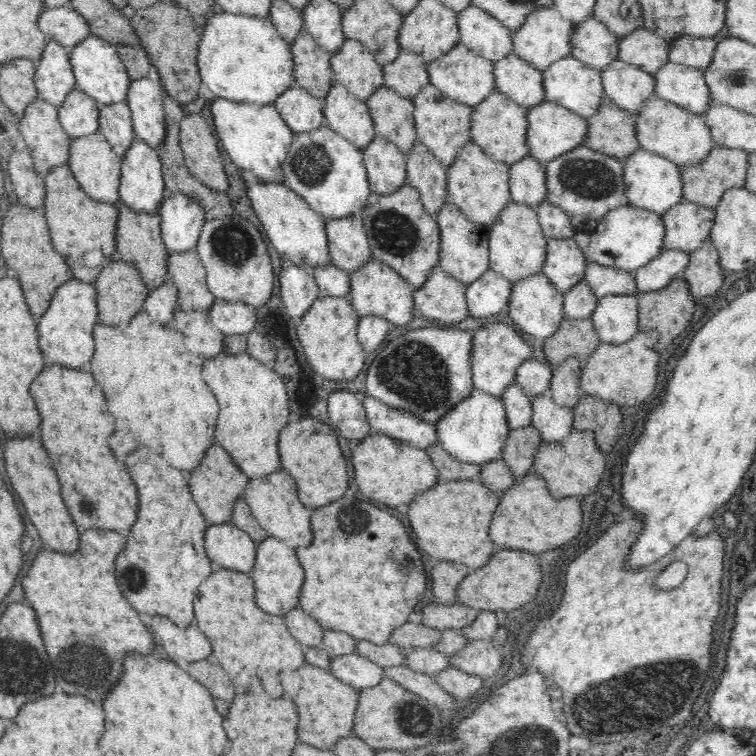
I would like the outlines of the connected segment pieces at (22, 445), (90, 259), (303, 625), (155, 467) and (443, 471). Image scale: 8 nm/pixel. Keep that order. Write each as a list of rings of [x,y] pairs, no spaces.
[[[30,438],[8,440],[4,450],[4,462],[10,484],[16,490],[22,506],[26,508],[28,518],[42,532],[42,540],[50,544],[50,547],[57,548],[58,552],[74,550],[78,545],[81,529],[70,517],[66,503],[59,494],[59,482],[54,480],[54,470],[50,468],[50,460],[46,460],[46,450],[42,448],[40,440],[30,440]]]
[[[67,164],[55,165],[50,172],[44,174],[44,180],[45,198],[41,210],[46,217],[51,243],[55,251],[67,260],[67,264],[76,279],[86,283],[94,283],[100,270],[118,258],[115,248],[115,222],[118,210],[115,210],[115,204],[94,200],[82,191],[82,187],[79,186],[78,182],[75,182],[74,175],[71,175],[70,167]]]
[[[300,606],[288,610],[283,614],[283,618],[292,636],[303,647],[322,645],[322,625]]]
[[[134,450],[126,458],[126,466],[138,486],[140,510],[138,510],[138,520],[128,536],[130,550],[120,550],[115,557],[116,581],[137,612],[144,612],[153,617],[168,616],[176,626],[186,628],[194,622],[196,590],[199,584],[202,584],[202,580],[210,574],[210,560],[202,546],[203,533],[206,532],[208,522],[194,502],[190,487],[187,486],[188,478],[180,476],[178,470],[168,470],[168,464],[158,454],[152,454],[148,450]]]
[[[438,440],[426,448],[426,453],[434,463],[441,482],[476,479],[479,475],[479,465],[461,462],[452,457]]]

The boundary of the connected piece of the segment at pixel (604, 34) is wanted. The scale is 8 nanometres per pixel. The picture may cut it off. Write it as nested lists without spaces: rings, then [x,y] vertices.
[[[587,17],[584,21],[575,24],[571,32],[571,56],[585,62],[590,68],[601,71],[610,62],[618,59],[619,40],[616,35],[598,19]]]

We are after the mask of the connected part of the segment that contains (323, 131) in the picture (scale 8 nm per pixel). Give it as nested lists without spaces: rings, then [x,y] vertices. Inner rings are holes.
[[[324,124],[310,132],[294,133],[282,162],[284,184],[325,218],[359,215],[372,193],[362,150]]]

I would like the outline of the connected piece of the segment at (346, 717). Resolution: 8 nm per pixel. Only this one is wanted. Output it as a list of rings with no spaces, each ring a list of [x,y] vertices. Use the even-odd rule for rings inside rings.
[[[304,662],[296,669],[283,669],[278,674],[285,697],[294,701],[298,709],[296,732],[299,741],[318,749],[332,751],[345,736],[352,733],[355,720],[355,706],[358,704],[358,690],[342,682],[332,672]]]

